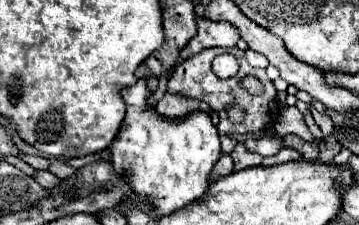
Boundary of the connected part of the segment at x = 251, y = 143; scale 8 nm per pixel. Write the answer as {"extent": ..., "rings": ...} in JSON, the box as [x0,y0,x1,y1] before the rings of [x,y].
{"extent":[246,136,280,156],"rings":[[[248,136],[248,138],[246,138],[246,148],[248,148],[250,152],[258,152],[258,154],[262,154],[262,156],[272,156],[272,154],[276,154],[276,152],[280,150],[278,142],[276,142],[274,138],[270,138],[270,136],[264,136],[262,140],[256,140],[256,138]]]}

